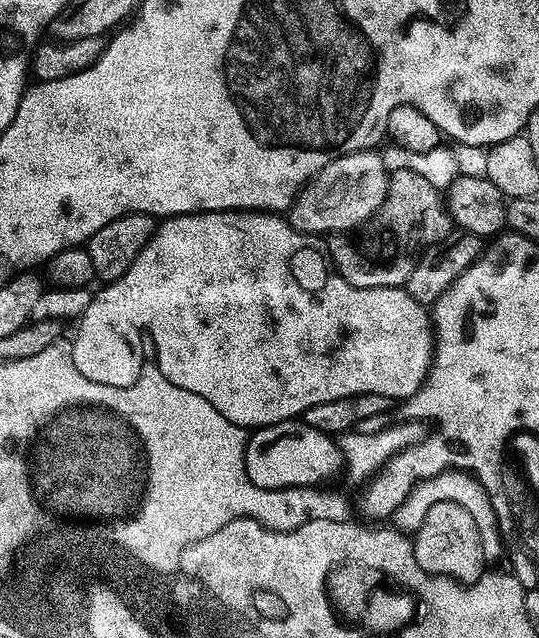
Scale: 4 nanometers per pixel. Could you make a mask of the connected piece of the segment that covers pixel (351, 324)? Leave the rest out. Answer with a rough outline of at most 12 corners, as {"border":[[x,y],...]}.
{"border":[[273,212],[178,214],[75,368],[246,428],[410,398],[430,311]]}

